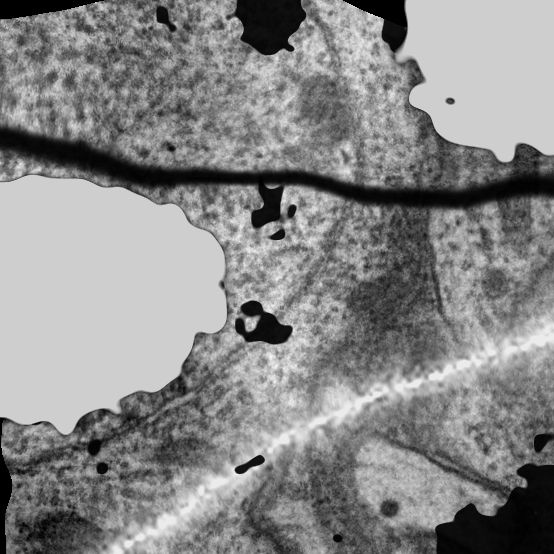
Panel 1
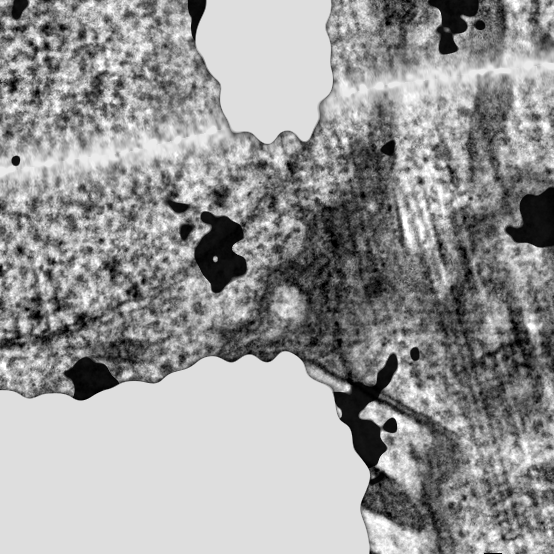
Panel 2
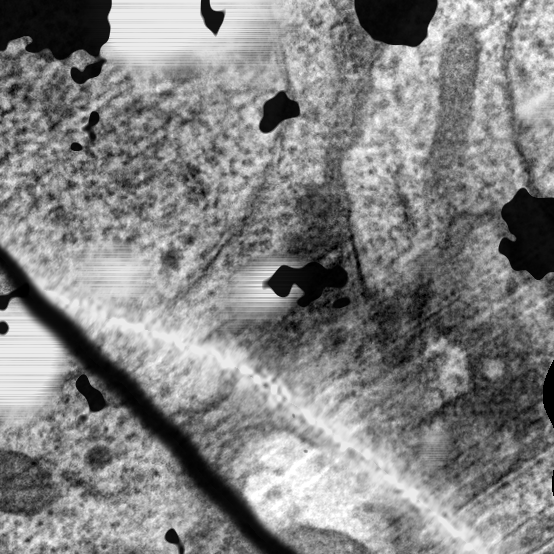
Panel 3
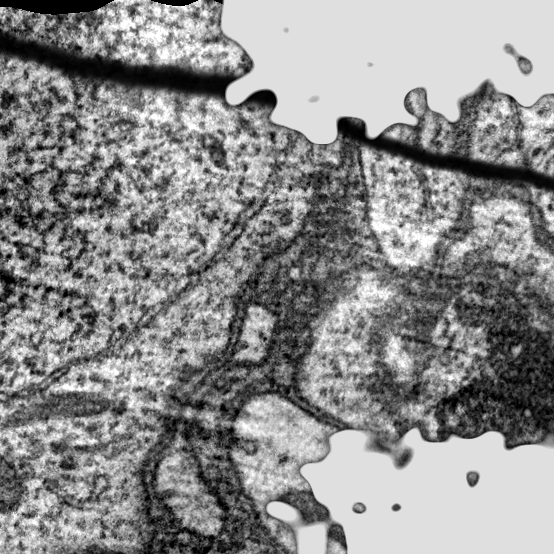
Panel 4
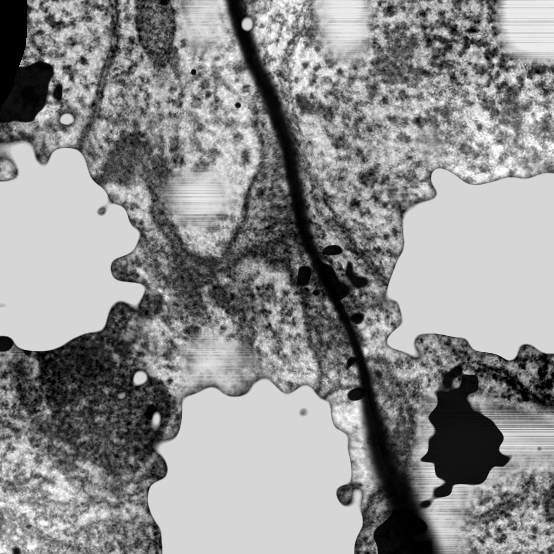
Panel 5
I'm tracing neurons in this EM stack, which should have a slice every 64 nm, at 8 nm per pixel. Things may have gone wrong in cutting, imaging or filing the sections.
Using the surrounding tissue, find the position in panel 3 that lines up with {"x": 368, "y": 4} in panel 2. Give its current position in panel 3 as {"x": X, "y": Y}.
{"x": 335, "y": 53}

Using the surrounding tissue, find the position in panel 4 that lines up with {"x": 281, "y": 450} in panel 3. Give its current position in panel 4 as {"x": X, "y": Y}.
{"x": 289, "y": 418}

